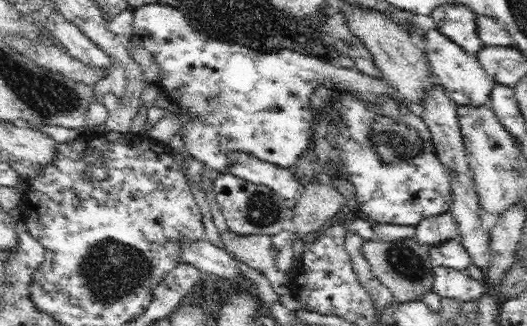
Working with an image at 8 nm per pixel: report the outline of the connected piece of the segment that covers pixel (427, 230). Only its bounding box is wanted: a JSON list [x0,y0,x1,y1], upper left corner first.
[415,212,459,246]

